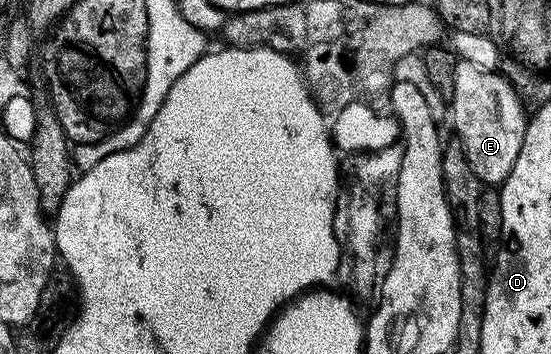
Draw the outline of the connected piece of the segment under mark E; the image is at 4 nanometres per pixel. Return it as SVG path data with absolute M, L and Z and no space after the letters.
M458 60L453 95L448 102L449 113L453 116L453 129L457 132L456 140L465 153L471 171L485 187L499 187L505 182L507 175L511 175L511 167L515 167L515 159L519 159L519 147L523 147L523 135L527 124L527 112L525 113L524 107L521 106L522 94L508 76L500 77L499 74L500 72L492 69L480 69L471 63Z

